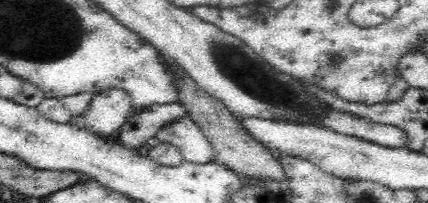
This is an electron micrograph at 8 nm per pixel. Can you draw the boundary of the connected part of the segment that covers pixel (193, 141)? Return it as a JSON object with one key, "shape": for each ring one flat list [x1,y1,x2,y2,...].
{"shape":[[189,116,169,121,157,131,156,136,161,142,174,145,184,161,194,164,215,162,211,142,205,138,201,128]]}

